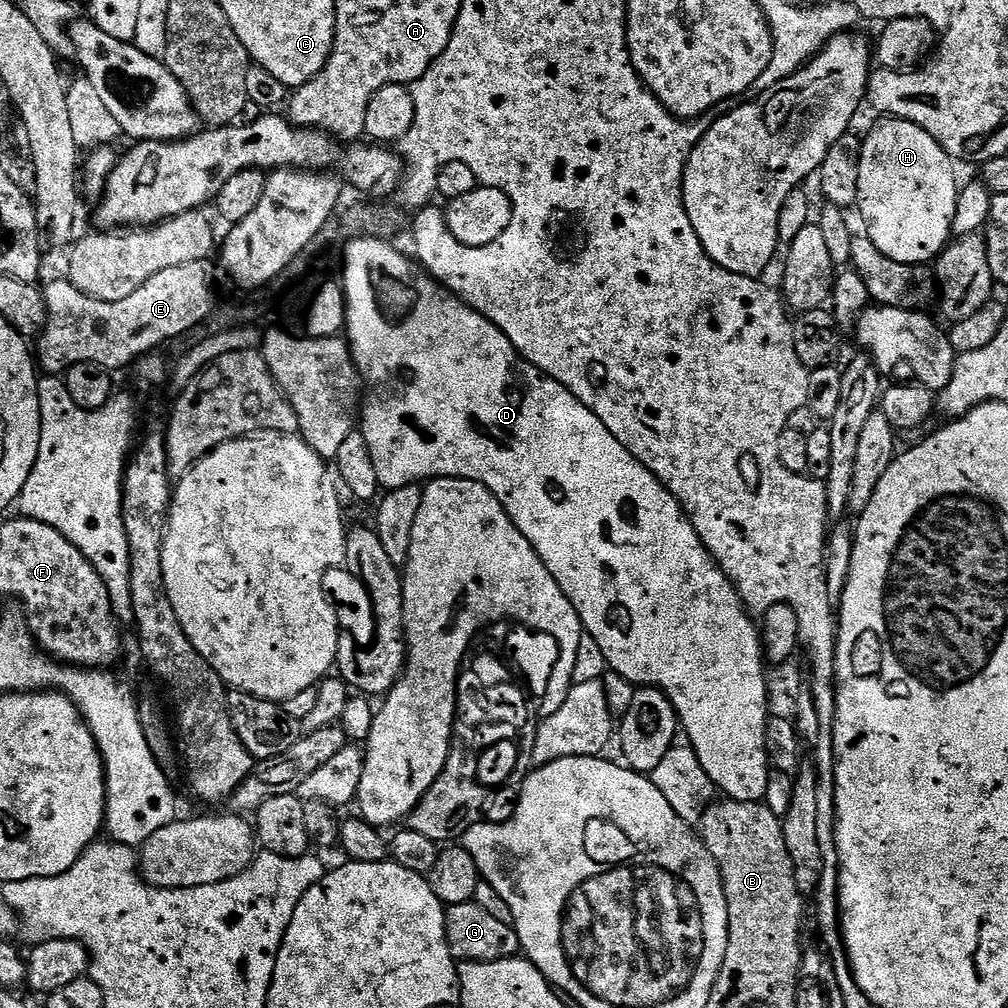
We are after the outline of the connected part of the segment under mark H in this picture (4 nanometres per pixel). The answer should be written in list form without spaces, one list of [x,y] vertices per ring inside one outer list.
[[[895,118],[881,119],[881,124],[873,130],[867,137],[863,137],[860,145],[860,165],[858,166],[858,209],[860,208],[860,216],[864,219],[866,227],[866,235],[872,239],[874,246],[878,246],[878,250],[882,250],[882,254],[886,254],[886,258],[894,258],[894,262],[906,262],[907,264],[927,265],[929,262],[935,261],[936,257],[948,247],[952,233],[952,223],[954,222],[955,204],[958,193],[958,183],[956,184],[956,172],[954,161],[951,156],[946,154],[946,150],[942,150],[942,146],[934,138],[930,138],[930,134],[926,134],[926,130],[922,130],[918,126],[914,126],[914,122],[909,120],[897,120]]]

